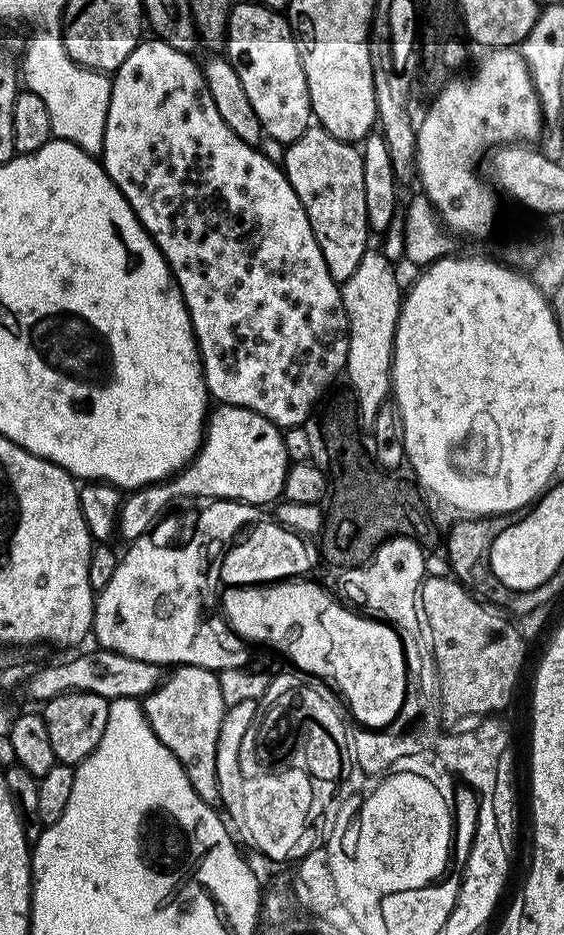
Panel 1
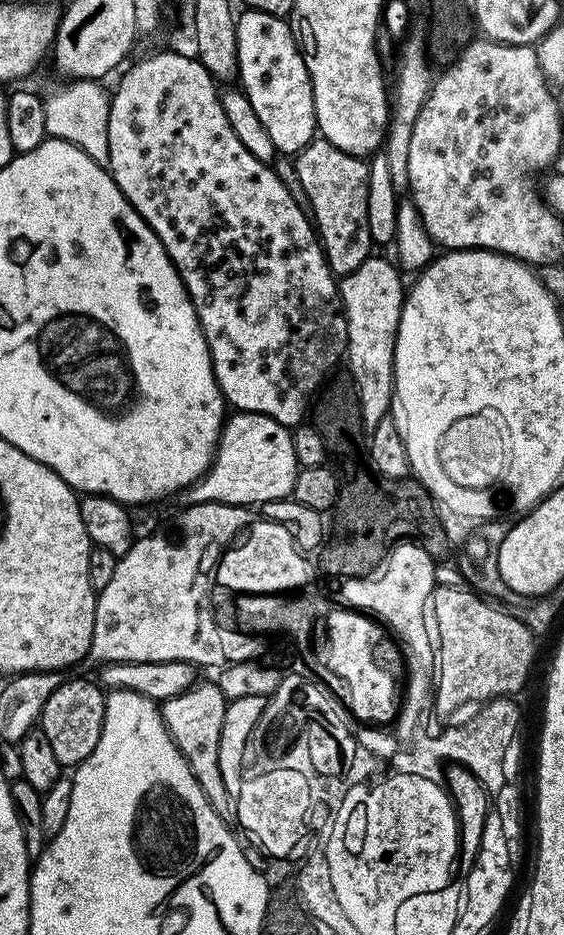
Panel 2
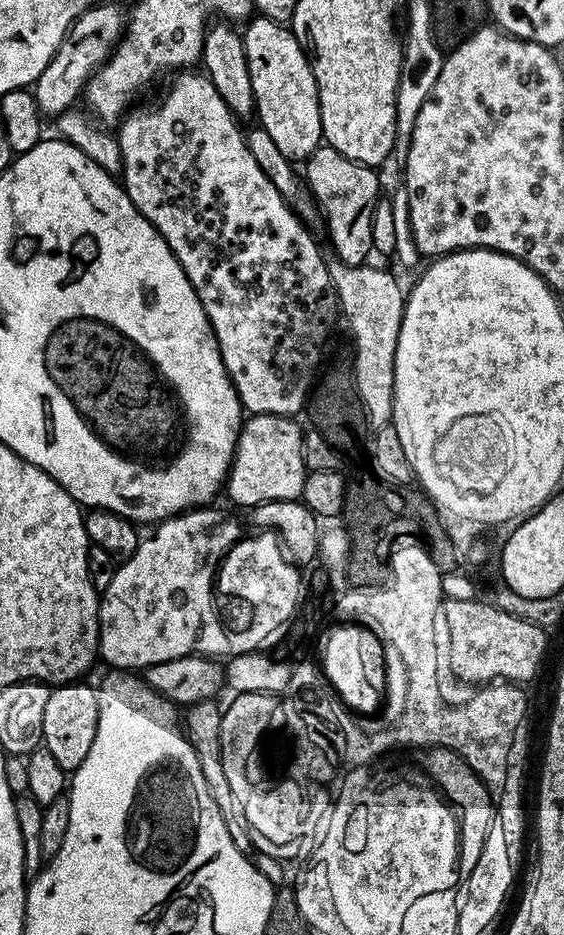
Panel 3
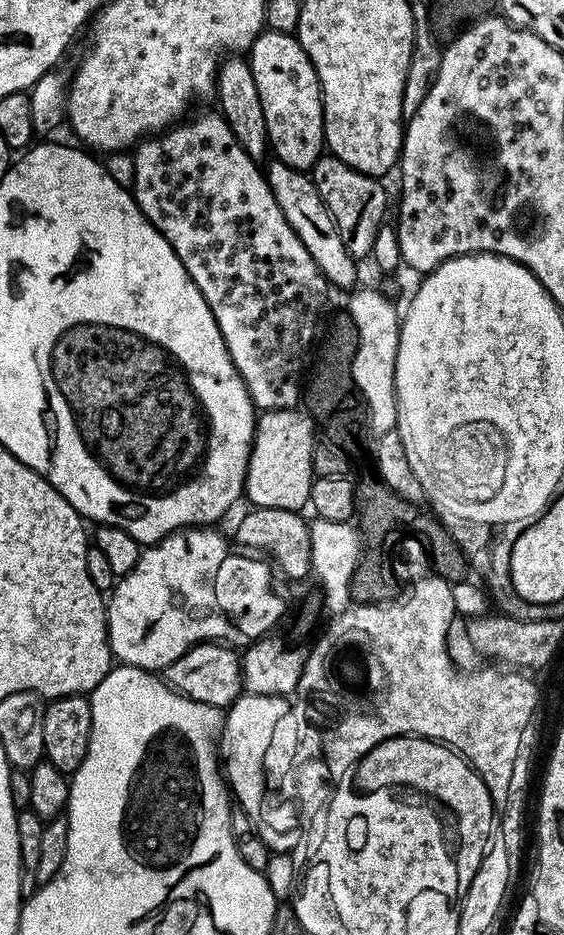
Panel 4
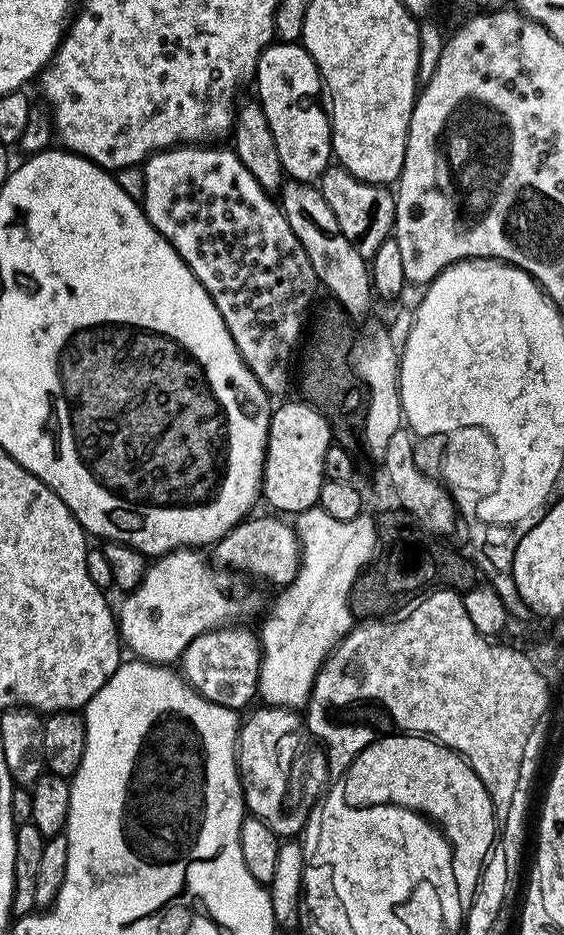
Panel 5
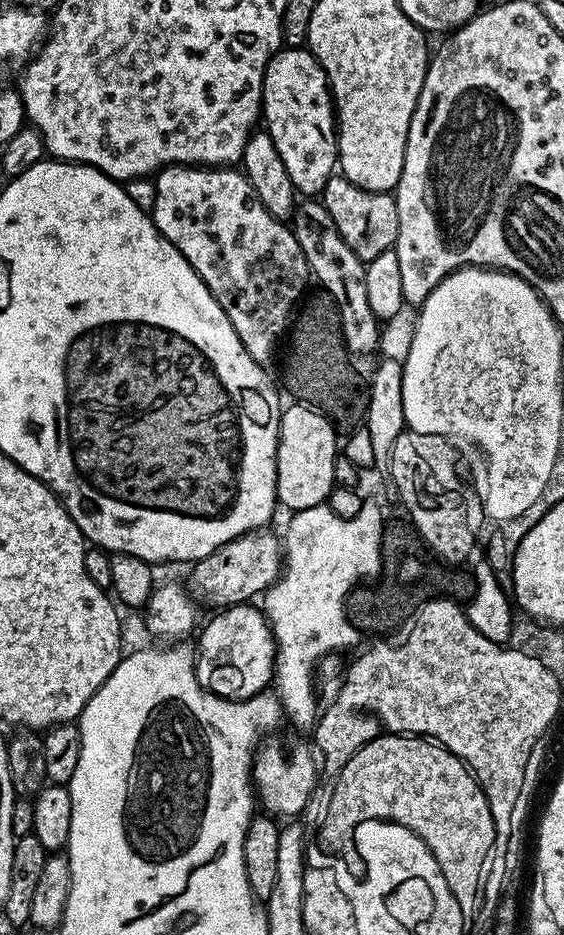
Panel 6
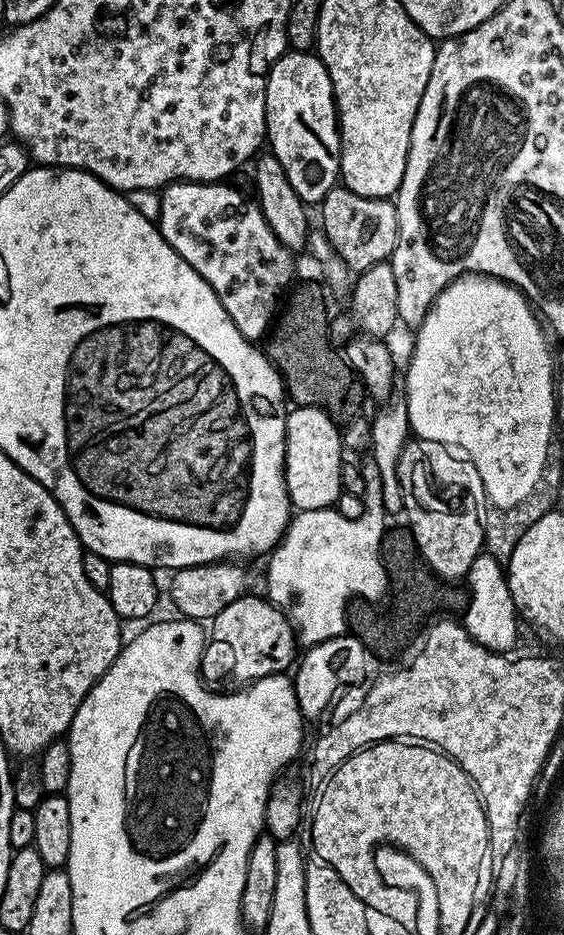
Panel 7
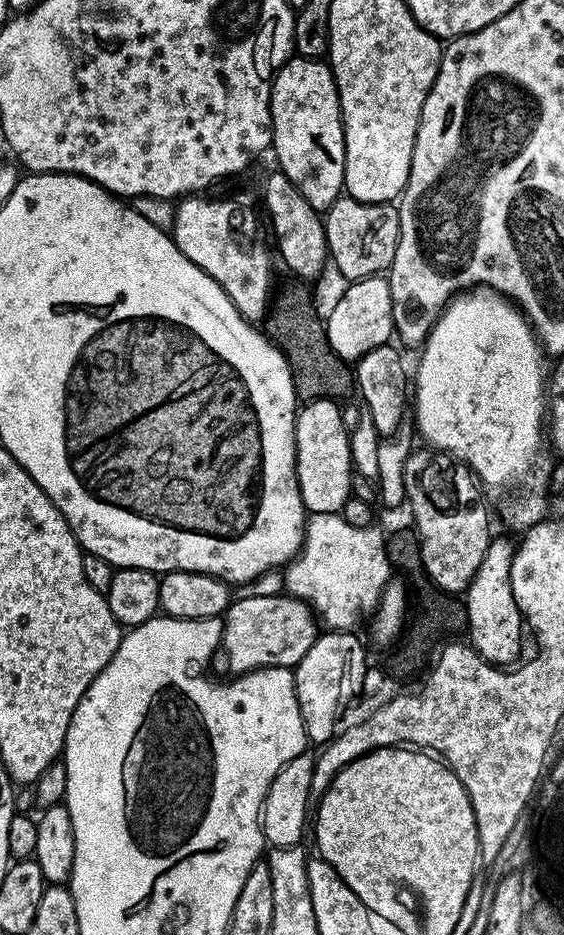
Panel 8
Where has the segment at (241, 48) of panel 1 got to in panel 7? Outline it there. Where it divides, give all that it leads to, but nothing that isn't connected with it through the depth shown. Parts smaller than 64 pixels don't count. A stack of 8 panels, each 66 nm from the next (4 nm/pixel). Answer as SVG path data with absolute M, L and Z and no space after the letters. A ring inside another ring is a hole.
M285 51L283 56L279 56L273 62L271 70L268 71L268 81L266 82L266 144L267 147L272 147L269 148L271 155L276 156L278 162L282 162L282 170L286 174L286 178L290 178L290 186L294 186L298 198L304 201L305 205L319 205L320 201L326 198L326 194L330 194L330 190L337 187L340 180L340 126L336 110L336 96L332 93L332 83L326 66L320 61L319 56L312 52Z

